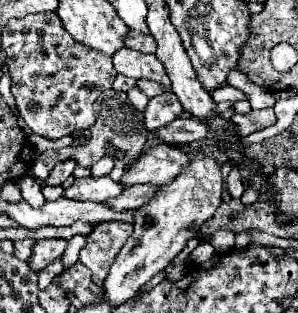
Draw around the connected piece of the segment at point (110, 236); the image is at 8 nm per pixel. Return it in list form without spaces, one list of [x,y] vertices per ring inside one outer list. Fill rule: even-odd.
[[[103,222],[95,226],[93,234],[89,234],[87,246],[83,246],[79,254],[79,262],[91,270],[93,282],[97,286],[103,286],[103,280],[107,278],[113,260],[117,258],[119,250],[131,234],[133,224],[125,222]]]

